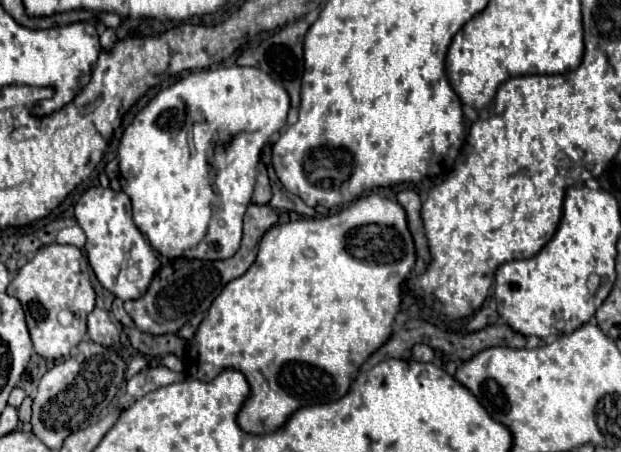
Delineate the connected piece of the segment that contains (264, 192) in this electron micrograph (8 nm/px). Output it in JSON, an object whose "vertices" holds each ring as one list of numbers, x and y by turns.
{"vertices":[[259,168,259,176,257,176,257,186,253,192,253,202,255,204,267,204,271,200,271,184,269,184,269,176,265,168]]}

